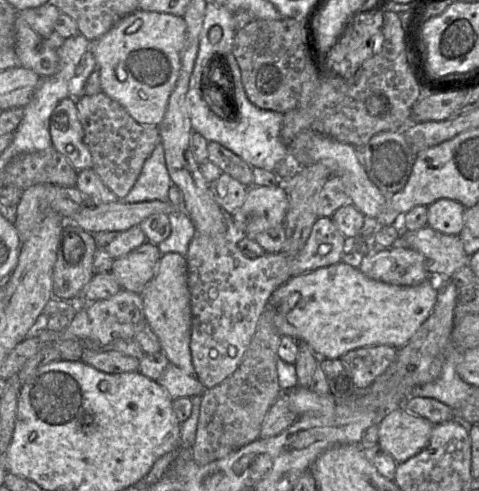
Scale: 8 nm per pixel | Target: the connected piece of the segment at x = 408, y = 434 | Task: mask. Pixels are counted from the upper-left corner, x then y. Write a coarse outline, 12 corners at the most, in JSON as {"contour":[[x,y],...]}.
{"contour":[[399,407],[378,445],[400,464],[426,448],[435,425]]}

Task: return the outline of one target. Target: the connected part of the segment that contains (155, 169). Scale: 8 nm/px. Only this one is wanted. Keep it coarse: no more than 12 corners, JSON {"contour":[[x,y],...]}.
{"contour":[[159,142],[123,202],[169,202]]}

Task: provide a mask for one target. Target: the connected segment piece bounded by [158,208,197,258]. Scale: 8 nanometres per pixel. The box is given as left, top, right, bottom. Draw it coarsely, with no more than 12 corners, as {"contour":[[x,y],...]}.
{"contour":[[183,208],[169,215],[171,234],[161,255],[187,256],[196,228]]}

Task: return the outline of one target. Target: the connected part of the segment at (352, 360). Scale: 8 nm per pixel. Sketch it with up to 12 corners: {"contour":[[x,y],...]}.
{"contour":[[363,347],[340,359],[356,388],[386,371],[397,350]]}

